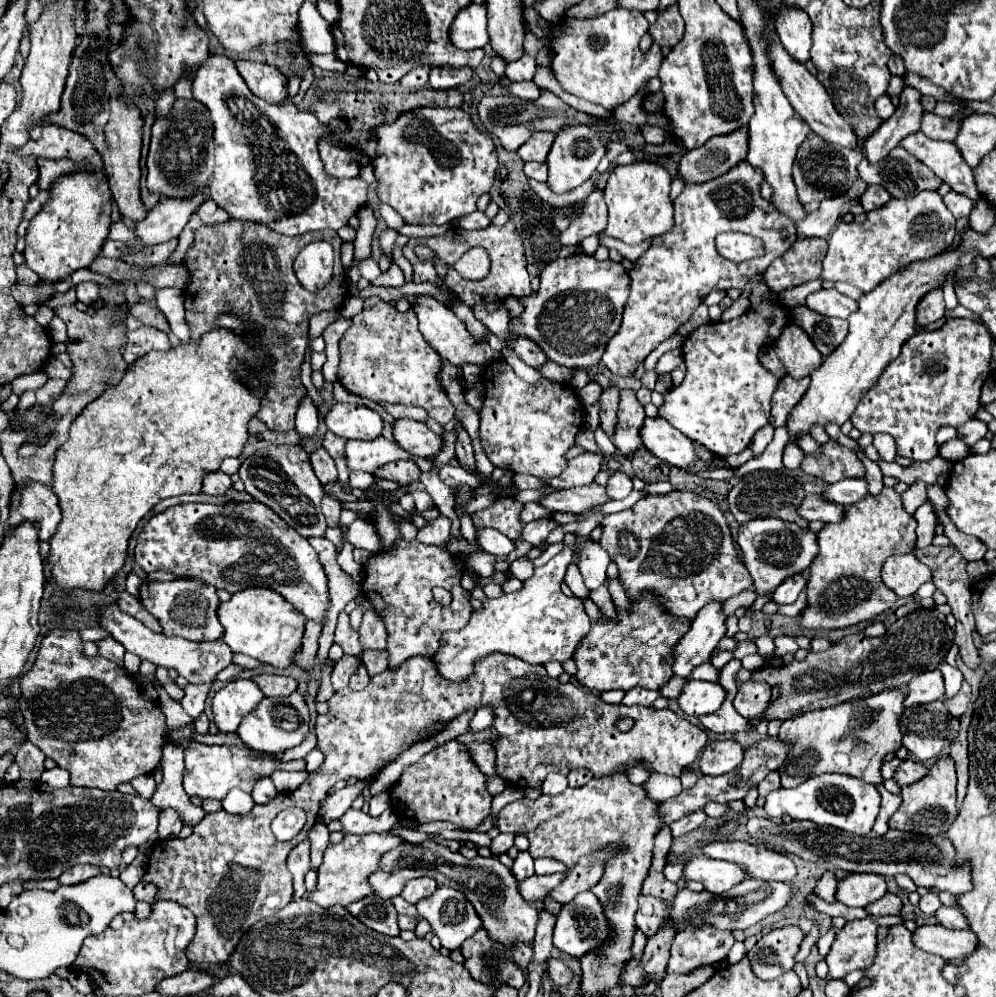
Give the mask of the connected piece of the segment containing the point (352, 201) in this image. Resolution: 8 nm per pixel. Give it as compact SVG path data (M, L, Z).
M213 53L201 71L193 77L193 97L201 101L209 111L215 125L215 173L209 183L211 199L223 207L233 219L259 221L283 235L301 235L317 229L341 229L347 225L349 217L355 215L367 203L367 183L359 177L339 179L327 175L317 151L317 139L327 135L339 147L345 147L339 137L329 131L315 115L297 109L293 101L267 103L255 97L245 85L243 77L237 73L233 59L227 55Z

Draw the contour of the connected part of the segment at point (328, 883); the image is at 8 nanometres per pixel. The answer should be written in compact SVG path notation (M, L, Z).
M391 831L367 833L367 835L345 833L345 837L343 837L341 843L327 847L325 857L323 857L323 863L319 867L317 887L309 895L309 899L315 901L315 903L319 903L321 907L333 907L333 905L347 907L349 903L375 893L367 879L369 879L369 875L373 871L377 871L381 857L385 853L389 853L393 847L397 847L399 843L403 843L403 839L399 835L393 835Z

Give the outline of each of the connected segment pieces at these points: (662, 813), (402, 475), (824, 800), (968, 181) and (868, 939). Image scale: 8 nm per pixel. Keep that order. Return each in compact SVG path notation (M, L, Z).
M763 739L759 743L753 743L751 747L745 749L745 759L741 761L741 767L737 767L737 771L729 771L725 775L719 777L699 777L695 787L691 789L683 789L677 797L665 799L657 803L657 811L659 811L659 819L661 819L661 827L669 827L671 823L679 821L681 817L703 809L709 801L717 801L717 803L729 803L733 799L743 799L747 795L747 791L751 787L755 787L759 781L763 781L767 777L767 773L777 771L777 767L785 761L785 755L789 753L789 743L781 741L781 739Z
M409 459L407 461L393 461L375 473L375 477L379 477L379 479L393 479L401 485L409 485L413 481L419 481L419 475L421 475L419 467L415 465L415 461L409 461Z
M815 775L811 779L805 779L805 783L793 787L793 789L775 789L765 797L763 809L771 819L781 819L783 815L789 815L795 821L813 821L819 825L831 825L841 831L849 831L853 835L867 835L873 829L873 823L879 813L881 795L879 791L851 775Z
M917 131L915 135L907 135L905 139L901 139L899 145L905 151L909 151L915 159L931 167L931 171L935 171L939 179L951 185L953 191L967 195L973 201L979 199L979 191L973 179L973 169L963 161L961 153L953 143L933 141L925 137L921 131Z
M871 917L847 921L825 957L829 965L827 979L843 979L855 969L865 969L875 959L877 925Z

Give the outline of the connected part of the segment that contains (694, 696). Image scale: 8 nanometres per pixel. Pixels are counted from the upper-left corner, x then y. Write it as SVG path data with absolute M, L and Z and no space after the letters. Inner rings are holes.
M687 679L677 703L683 713L699 717L699 715L717 711L723 699L725 699L725 689L721 685L709 683L709 681Z

